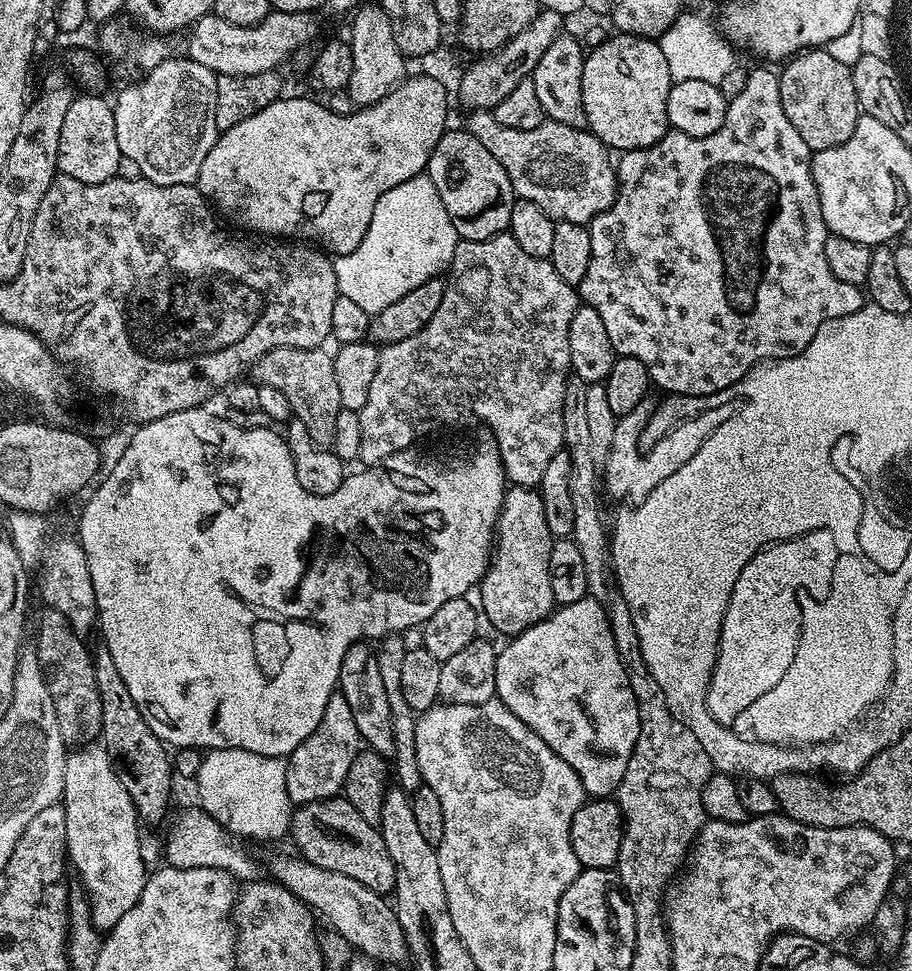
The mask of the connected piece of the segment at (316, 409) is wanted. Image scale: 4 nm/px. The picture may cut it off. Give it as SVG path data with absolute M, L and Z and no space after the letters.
M323 347L319 348L272 348L266 354L262 354L256 359L255 364L251 365L250 372L253 372L257 385L265 384L274 386L274 390L279 390L286 402L290 402L292 416L301 420L309 431L310 438L319 448L331 449L334 442L334 421L340 413L340 399L338 398L338 385L334 378L333 353L324 352Z

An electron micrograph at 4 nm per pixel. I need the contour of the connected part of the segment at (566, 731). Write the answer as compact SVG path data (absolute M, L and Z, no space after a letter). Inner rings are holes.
M586 595L578 602L559 605L552 615L547 616L542 622L530 626L530 630L511 637L505 644L508 645L504 649L501 647L496 653L495 699L501 700L510 710L510 714L518 714L518 718L522 718L522 722L526 722L526 726L530 726L530 730L534 730L534 734L538 734L538 738L542 738L542 742L546 742L546 746L550 746L550 750L554 750L554 754L558 754L558 758L562 758L562 762L566 762L566 766L570 766L570 770L574 770L578 774L585 793L589 797L611 797L616 789L620 787L622 778L626 774L630 754L634 754L634 742L638 742L640 723L638 722L638 702L634 698L634 690L630 690L630 682L626 678L622 658L618 658L618 646L614 646L614 634L610 630L606 610L593 596Z

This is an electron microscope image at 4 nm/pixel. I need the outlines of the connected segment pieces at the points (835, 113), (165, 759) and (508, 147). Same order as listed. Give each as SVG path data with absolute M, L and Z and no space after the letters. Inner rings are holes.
M805 50L795 58L789 59L783 68L784 72L779 73L782 110L786 118L790 118L790 126L794 126L798 134L802 134L802 142L806 142L806 146L811 148L813 153L842 146L842 142L846 142L850 134L854 134L854 126L862 115L858 94L854 90L851 67L847 63L844 65L838 57L831 56L828 50Z
M103 646L97 648L92 652L92 665L94 682L98 682L98 698L102 698L99 739L116 765L122 786L126 786L126 794L130 794L134 802L137 817L143 823L145 820L148 824L156 824L167 814L168 798L172 794L174 769L169 749L152 733L134 698L130 698L130 690L126 690L126 682L122 682L122 674L118 674L118 666L114 666L110 650Z
M472 110L467 115L466 131L478 138L478 142L482 142L482 146L486 146L486 150L490 150L494 158L498 158L498 162L502 162L502 170L506 170L517 197L534 202L534 206L541 208L551 220L565 220L588 226L599 212L606 211L615 202L618 187L617 165L608 157L608 145L602 143L591 130L562 126L562 122L549 119L534 126L534 130L512 130L502 126L502 122L498 122L498 118L494 118L491 111Z

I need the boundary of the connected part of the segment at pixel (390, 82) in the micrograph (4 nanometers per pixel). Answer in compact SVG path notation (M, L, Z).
M372 2L365 8L357 7L354 15L356 17L352 20L352 36L350 35L354 54L354 70L350 70L347 92L353 105L363 106L386 98L386 94L393 92L397 84L405 79L406 57L398 50L390 18L384 13L379 3Z

